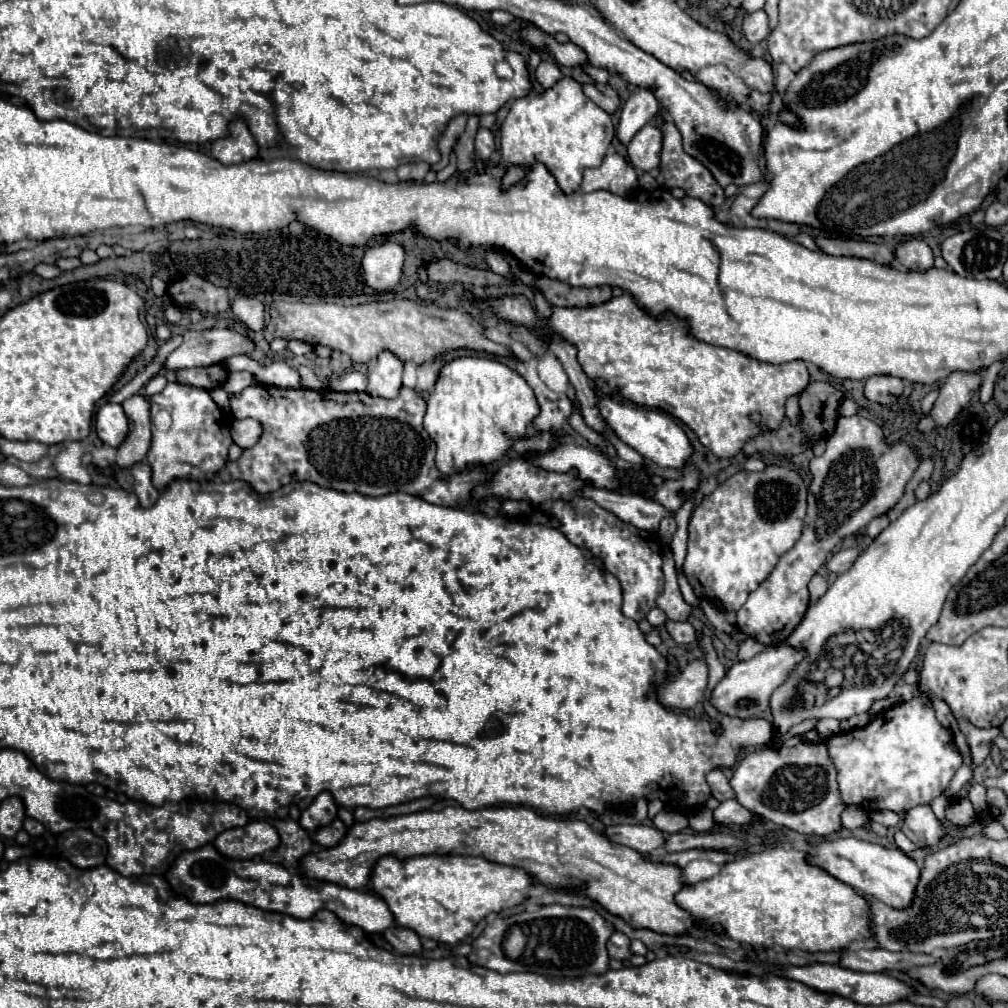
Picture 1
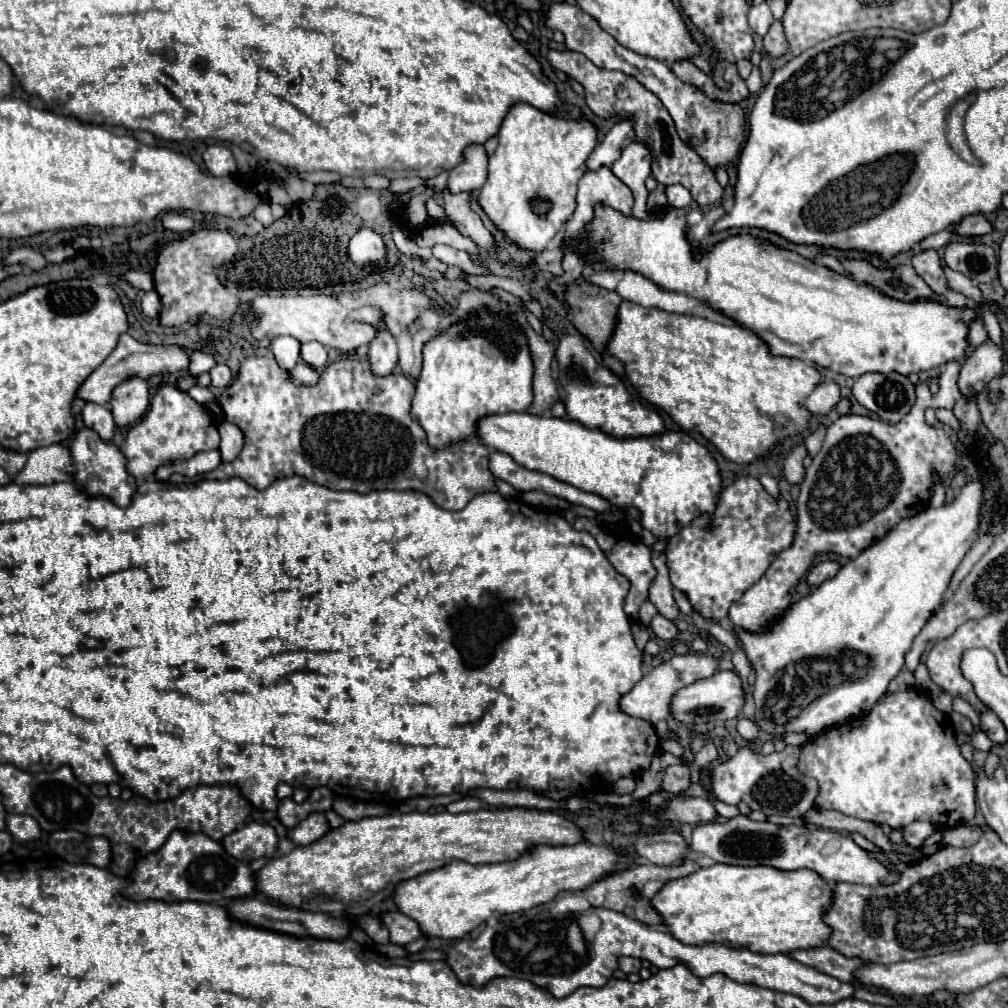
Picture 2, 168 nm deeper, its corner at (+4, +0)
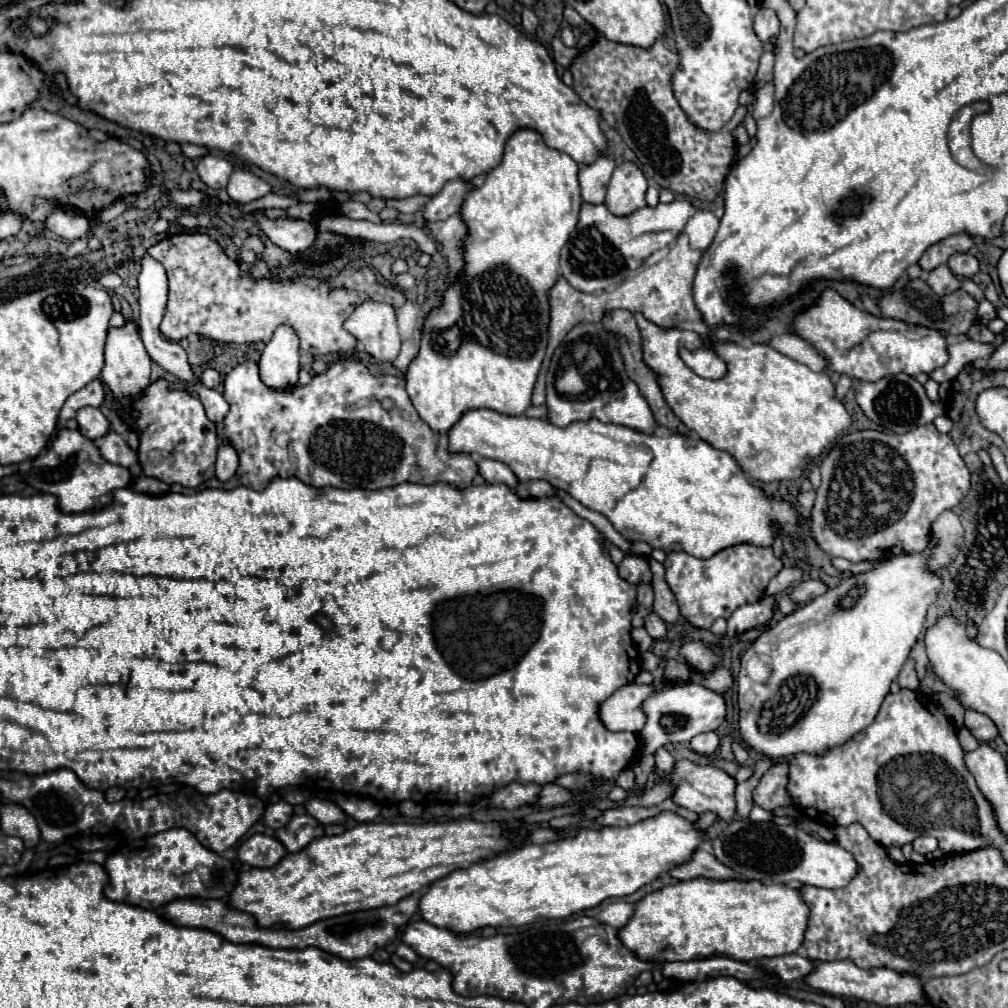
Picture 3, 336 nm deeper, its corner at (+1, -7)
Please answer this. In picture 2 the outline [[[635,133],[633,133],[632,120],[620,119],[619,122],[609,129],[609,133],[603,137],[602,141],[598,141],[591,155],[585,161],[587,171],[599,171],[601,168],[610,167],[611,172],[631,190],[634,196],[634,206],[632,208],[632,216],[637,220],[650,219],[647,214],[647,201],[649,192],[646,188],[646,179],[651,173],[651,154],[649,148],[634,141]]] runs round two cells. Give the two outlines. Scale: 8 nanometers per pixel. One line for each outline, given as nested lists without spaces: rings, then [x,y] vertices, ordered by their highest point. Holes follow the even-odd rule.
[[[620,119],[609,129],[609,133],[598,141],[591,155],[585,161],[587,171],[599,171],[604,167],[611,167],[619,157],[623,149],[634,142],[632,120]]]
[[[634,141],[623,149],[621,157],[610,167],[611,172],[633,193],[632,216],[637,220],[650,219],[646,208],[649,196],[646,179],[652,175],[651,157],[647,146]]]

